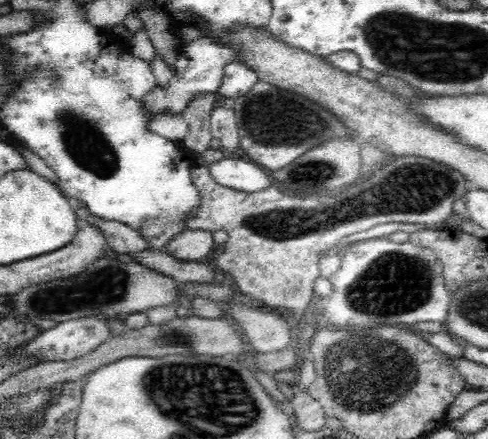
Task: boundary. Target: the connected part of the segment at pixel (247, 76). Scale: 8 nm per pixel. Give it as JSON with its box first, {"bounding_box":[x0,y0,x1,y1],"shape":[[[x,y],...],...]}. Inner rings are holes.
{"bounding_box":[218,63,260,99],"shape":[[[230,63],[225,68],[222,86],[220,86],[218,94],[224,98],[237,99],[250,91],[258,82],[260,80],[255,70],[242,63]]]}

